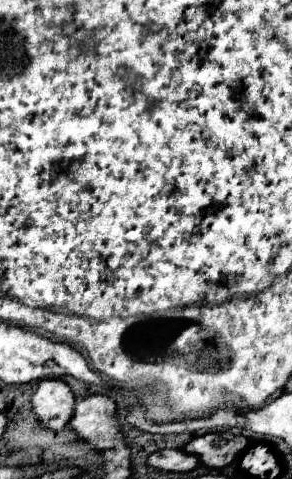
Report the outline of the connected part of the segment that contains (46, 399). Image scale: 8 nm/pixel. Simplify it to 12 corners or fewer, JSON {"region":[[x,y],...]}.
{"region":[[41,380],[31,410],[43,428],[63,430],[73,394],[63,380]]}

